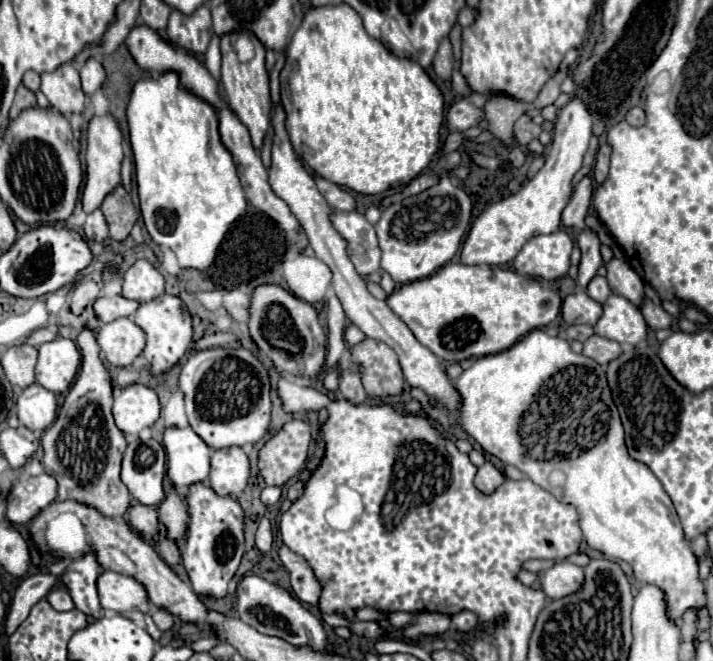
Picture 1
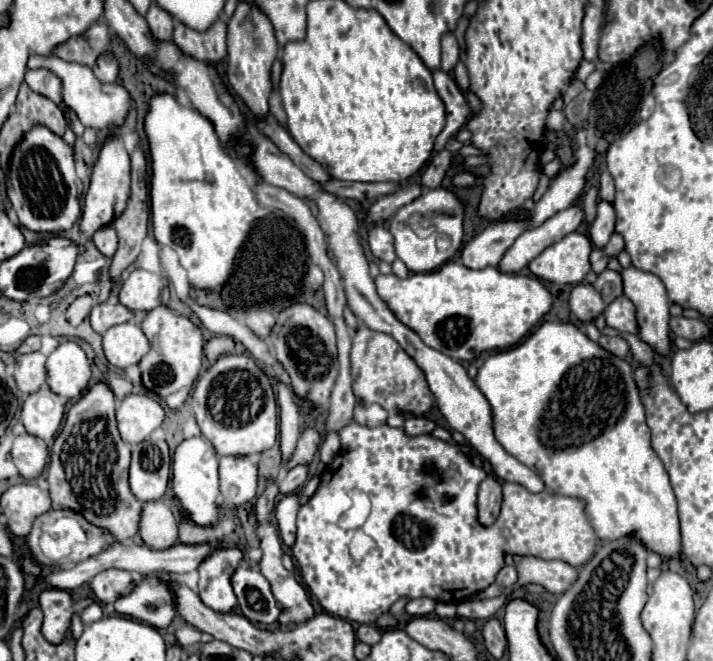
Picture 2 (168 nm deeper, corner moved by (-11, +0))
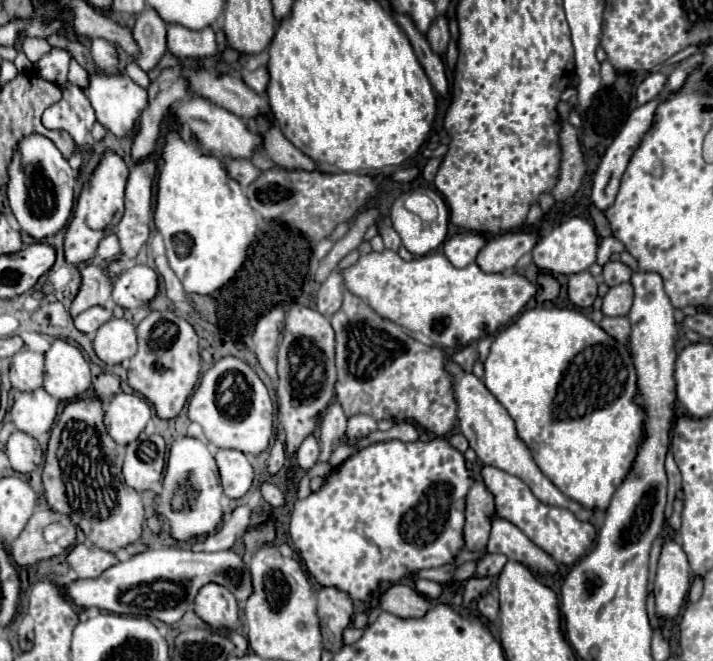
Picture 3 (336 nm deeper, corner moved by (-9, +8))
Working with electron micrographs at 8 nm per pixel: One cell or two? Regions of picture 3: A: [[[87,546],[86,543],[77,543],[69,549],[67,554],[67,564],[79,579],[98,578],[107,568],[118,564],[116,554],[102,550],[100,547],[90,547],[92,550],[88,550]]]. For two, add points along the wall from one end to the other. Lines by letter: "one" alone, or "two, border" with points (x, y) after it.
A: one

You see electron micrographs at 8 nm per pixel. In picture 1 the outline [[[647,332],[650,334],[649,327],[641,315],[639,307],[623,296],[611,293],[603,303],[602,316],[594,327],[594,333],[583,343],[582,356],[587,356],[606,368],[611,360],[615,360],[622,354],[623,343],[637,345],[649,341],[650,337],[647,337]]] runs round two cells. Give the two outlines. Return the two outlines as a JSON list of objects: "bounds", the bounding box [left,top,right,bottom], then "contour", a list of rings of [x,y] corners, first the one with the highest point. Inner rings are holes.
[{"bounds":[594,293,650,345],"contour":[[[612,293],[603,303],[602,316],[594,327],[594,334],[613,340],[618,345],[623,343],[637,345],[649,341],[647,332],[650,334],[639,307],[623,296]]]},{"bounds":[582,333,622,368],"contour":[[[593,333],[583,343],[582,351],[582,356],[587,356],[606,368],[611,360],[615,360],[615,358],[622,354],[622,345],[618,345],[613,340],[608,340]]]}]

